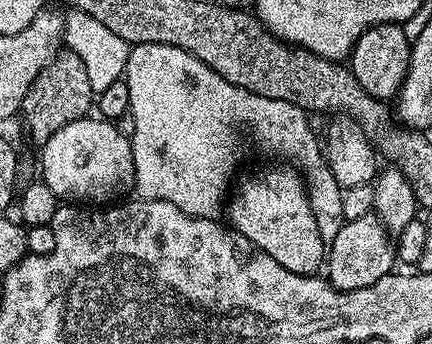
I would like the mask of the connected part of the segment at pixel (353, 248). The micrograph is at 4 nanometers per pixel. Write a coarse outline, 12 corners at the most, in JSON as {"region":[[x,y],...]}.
{"region":[[376,214],[345,220],[327,244],[327,282],[367,289],[394,270]]}

